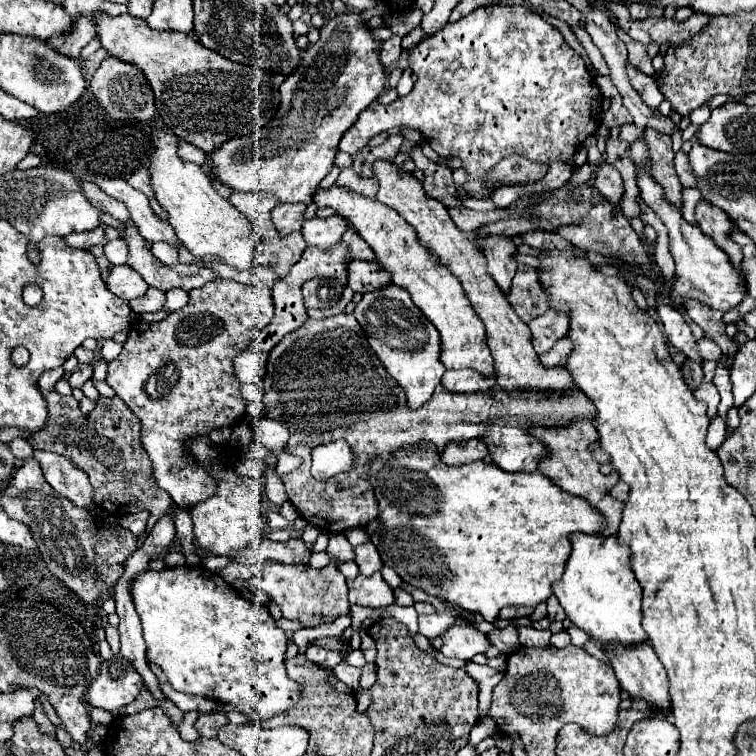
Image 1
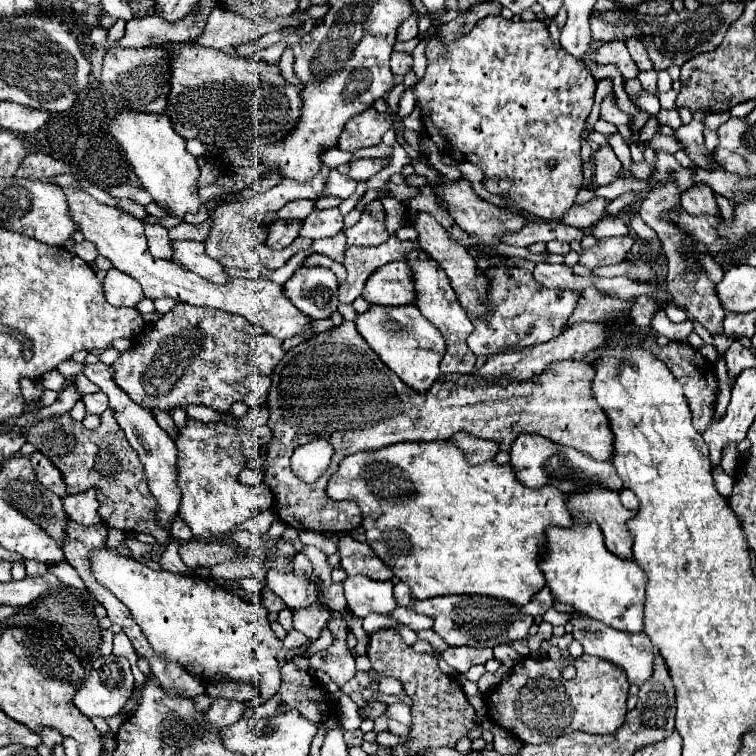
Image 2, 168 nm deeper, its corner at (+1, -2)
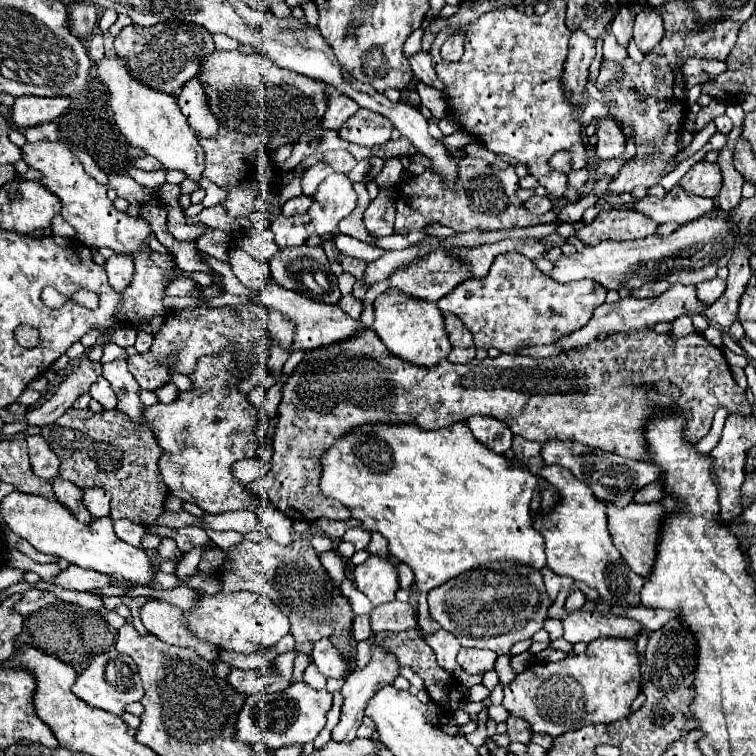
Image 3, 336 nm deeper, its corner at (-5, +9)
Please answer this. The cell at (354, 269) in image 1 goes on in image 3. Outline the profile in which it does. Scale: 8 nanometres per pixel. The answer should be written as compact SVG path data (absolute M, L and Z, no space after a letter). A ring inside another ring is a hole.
M432 251L388 277L390 287L430 303L436 303L466 279L470 279L468 267L454 261L454 257L444 251Z

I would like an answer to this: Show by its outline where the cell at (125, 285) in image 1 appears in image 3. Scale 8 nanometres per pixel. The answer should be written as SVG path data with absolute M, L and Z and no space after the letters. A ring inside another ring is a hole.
M112 255L106 261L104 267L106 267L106 273L108 273L110 287L114 287L118 293L122 293L122 289L126 289L126 285L130 285L130 277L134 277L134 261L132 261L132 257Z

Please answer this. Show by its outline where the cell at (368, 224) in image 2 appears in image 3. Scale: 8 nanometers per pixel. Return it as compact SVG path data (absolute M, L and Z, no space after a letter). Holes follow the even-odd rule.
M380 189L378 197L370 201L368 209L364 211L364 223L372 237L384 237L394 233L394 197L388 189Z

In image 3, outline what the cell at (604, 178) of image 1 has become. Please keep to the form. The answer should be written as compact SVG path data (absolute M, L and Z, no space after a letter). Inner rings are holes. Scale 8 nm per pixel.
M598 117L598 143L596 143L596 155L600 159L620 159L624 155L626 143L624 143L624 133L622 129L612 121Z

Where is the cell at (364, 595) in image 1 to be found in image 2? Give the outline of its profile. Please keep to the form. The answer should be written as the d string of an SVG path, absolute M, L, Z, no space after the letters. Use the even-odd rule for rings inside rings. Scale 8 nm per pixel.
M348 576L344 580L344 594L346 594L346 600L348 600L348 608L364 618L368 614L390 614L394 608L396 608L396 600L394 600L394 582L378 582L378 580L372 580L368 576Z

